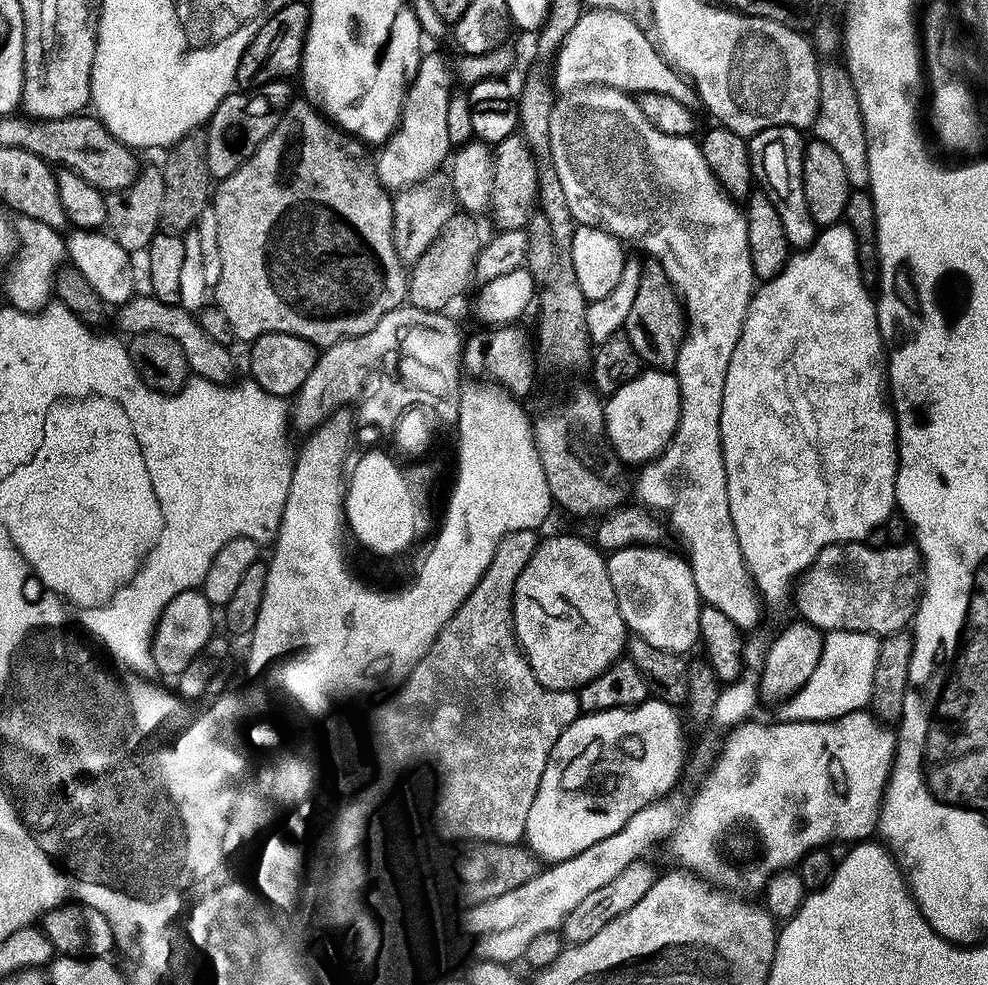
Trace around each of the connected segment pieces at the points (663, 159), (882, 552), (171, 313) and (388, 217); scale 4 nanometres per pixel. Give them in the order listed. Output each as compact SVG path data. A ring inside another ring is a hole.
M600 85L565 91L555 99L551 108L549 128L550 164L563 187L575 223L597 226L622 242L638 244L647 257L660 262L682 301L686 313L686 335L680 343L674 369L680 381L680 421L668 447L655 460L639 469L636 496L640 500L637 501L663 517L667 527L680 535L701 601L722 610L722 614L726 614L726 618L730 618L730 622L737 624L741 630L749 630L760 620L762 597L744 564L738 534L734 534L720 441L726 370L730 366L734 346L738 346L748 303L752 301L758 284L752 272L741 205L726 194L706 162L701 145L693 137L660 132L644 116L637 99L625 91Z
M868 542L831 544L818 554L818 558L794 584L794 600L799 619L812 624L821 632L868 632L883 638L891 632L905 631L911 625L920 607L922 591L922 557L915 543L885 543L885 548L871 548Z
M138 294L121 305L117 312L118 326L128 336L154 332L166 334L178 341L182 346L183 353L186 354L189 369L197 377L216 383L229 383L234 378L232 377L234 374L234 358L229 352L231 349L227 345L214 341L214 338L210 338L202 330L199 319L181 305L164 303L151 294L145 294L145 296Z
M293 99L284 109L278 126L274 126L272 133L262 141L254 155L242 166L238 166L238 170L234 170L230 178L219 181L215 185L214 199L210 205L217 215L222 274L214 288L214 294L216 294L214 304L222 310L222 314L226 314L226 318L230 318L230 326L234 330L237 341L251 342L262 334L281 332L306 338L315 344L317 349L323 350L340 340L352 340L355 336L364 336L370 330L374 330L374 326L378 326L384 316L390 314L390 310L401 307L408 295L410 272L405 263L400 260L399 252L395 248L393 197L390 192L388 196L387 190L380 185L380 180L376 177L376 168L368 157L369 149L363 140L357 140L355 136L337 128L307 99L304 100Z

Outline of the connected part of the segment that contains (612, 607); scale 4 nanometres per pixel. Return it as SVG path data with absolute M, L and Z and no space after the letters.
M548 536L545 540L543 537L537 543L530 562L516 579L516 585L512 591L512 627L516 629L516 642L520 645L521 652L527 656L528 664L532 667L532 673L536 675L538 682L542 682L542 686L553 688L559 692L578 690L583 684L590 682L598 674L602 674L602 670L609 668L614 661L621 659L630 632L618 610L618 598L614 594L614 586L610 582L605 553L601 552L591 539L583 540L580 536Z

